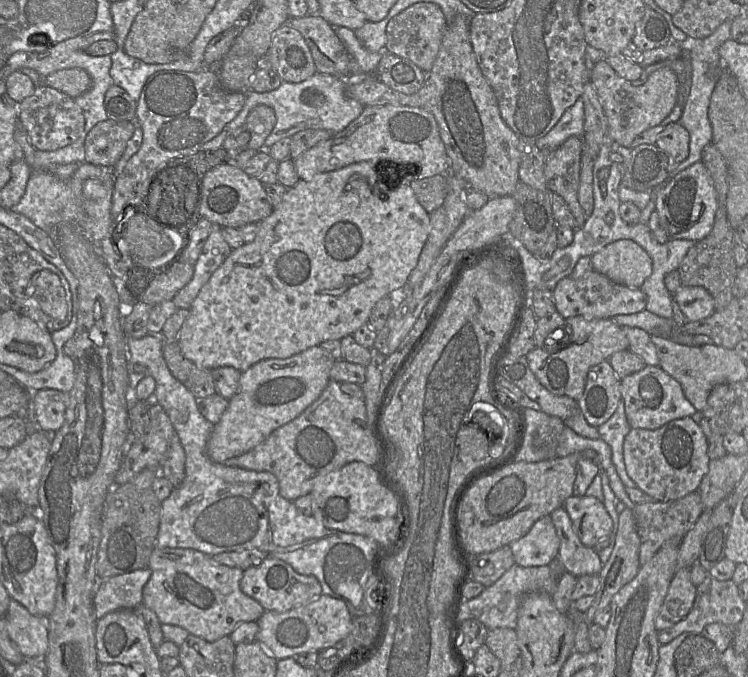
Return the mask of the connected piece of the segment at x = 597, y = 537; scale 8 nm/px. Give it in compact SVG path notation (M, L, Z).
M570 496L563 508L568 513L581 543L593 548L604 537L609 537L613 521L604 504L593 496Z

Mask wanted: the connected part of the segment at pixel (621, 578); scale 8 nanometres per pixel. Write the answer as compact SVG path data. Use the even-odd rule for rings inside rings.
M625 508L618 514L615 545L609 560L599 574L600 585L592 605L585 612L586 622L593 623L596 613L610 606L613 596L637 575L640 539L636 530L633 510Z

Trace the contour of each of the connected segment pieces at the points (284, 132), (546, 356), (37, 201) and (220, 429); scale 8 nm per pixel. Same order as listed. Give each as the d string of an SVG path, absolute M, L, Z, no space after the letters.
M316 72L307 80L299 83L282 81L277 89L270 92L258 93L249 90L246 93L243 108L224 129L229 134L236 128L244 126L248 114L254 107L266 105L274 110L276 123L266 138L263 149L269 149L275 142L283 138L291 138L302 130L322 129L336 134L356 119L364 109L361 103L346 96L347 84L346 78Z
M573 316L566 319L564 329L553 333L556 341L548 342L543 348L535 347L526 358L531 371L548 391L578 400L585 389L590 369L602 361L608 361L614 353L628 350L629 341L622 327L610 318Z
M86 162L80 164L69 179L60 179L46 170L32 169L24 195L10 210L26 216L45 231L55 243L59 225L76 226L100 253L102 240L111 237L114 227L111 208L115 179L114 168Z
M313 346L289 358L261 360L241 372L237 391L209 437L209 458L215 463L224 463L238 457L261 444L274 430L298 417L326 388L335 361L331 353L320 346Z

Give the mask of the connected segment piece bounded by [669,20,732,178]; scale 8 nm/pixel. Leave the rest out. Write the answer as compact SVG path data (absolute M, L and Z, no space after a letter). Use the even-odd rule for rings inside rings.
M732 20L724 21L711 35L703 39L690 39L687 38L682 44L683 55L691 61L692 76L691 76L691 89L678 123L683 125L690 134L689 155L687 159L679 164L676 164L675 169L670 173L669 178L673 178L682 170L688 168L694 163L701 161L703 149L712 143L712 126L708 118L708 110L710 99L714 87L716 85L719 74L722 70L722 62L719 54L720 46L728 39L731 38L731 24Z

